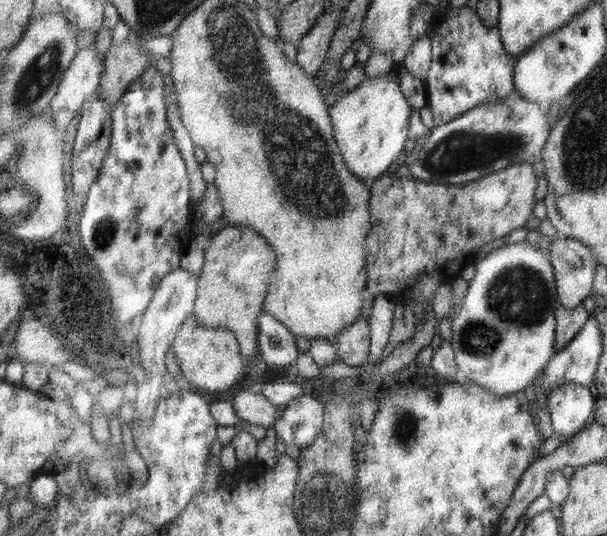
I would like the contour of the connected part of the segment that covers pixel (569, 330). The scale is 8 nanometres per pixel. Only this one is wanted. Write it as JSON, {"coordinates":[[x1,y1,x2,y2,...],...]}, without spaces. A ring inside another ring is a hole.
{"coordinates":[[563,304,557,307,557,338,555,347,557,352,564,350,578,336,578,333,585,327,591,313,583,305,570,310]]}

